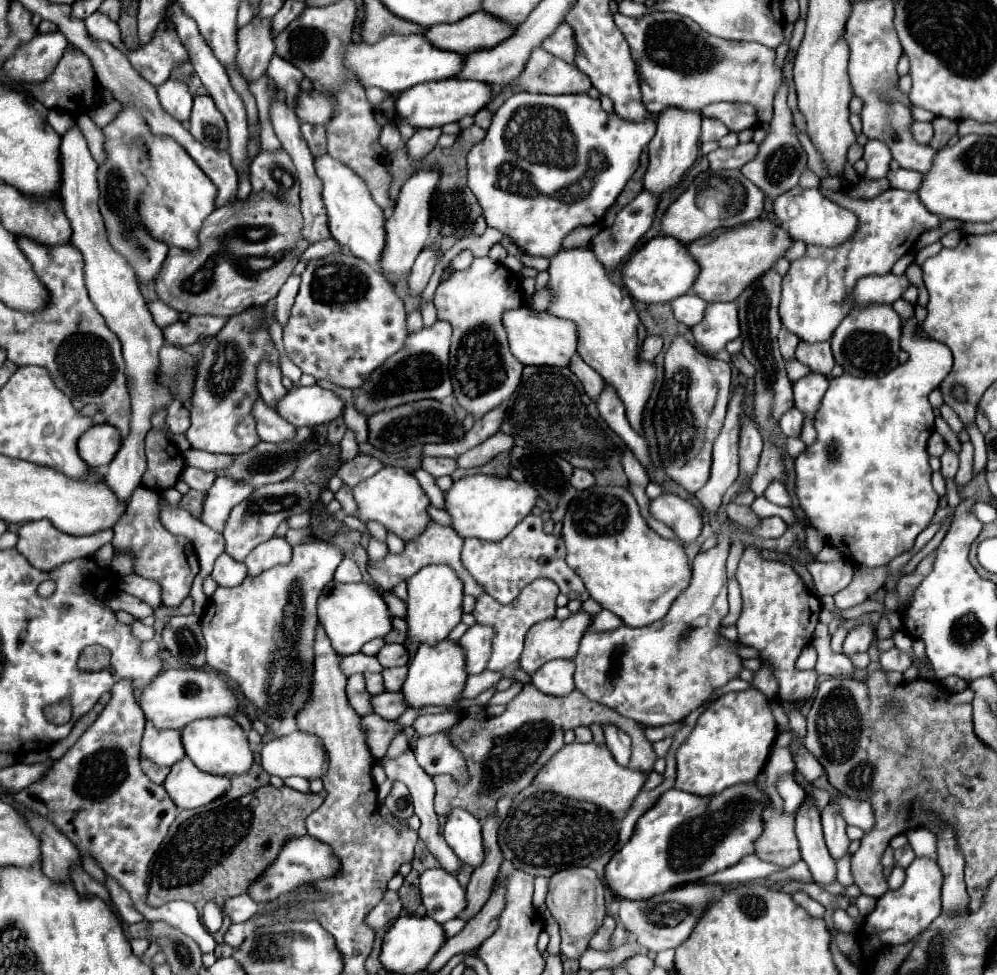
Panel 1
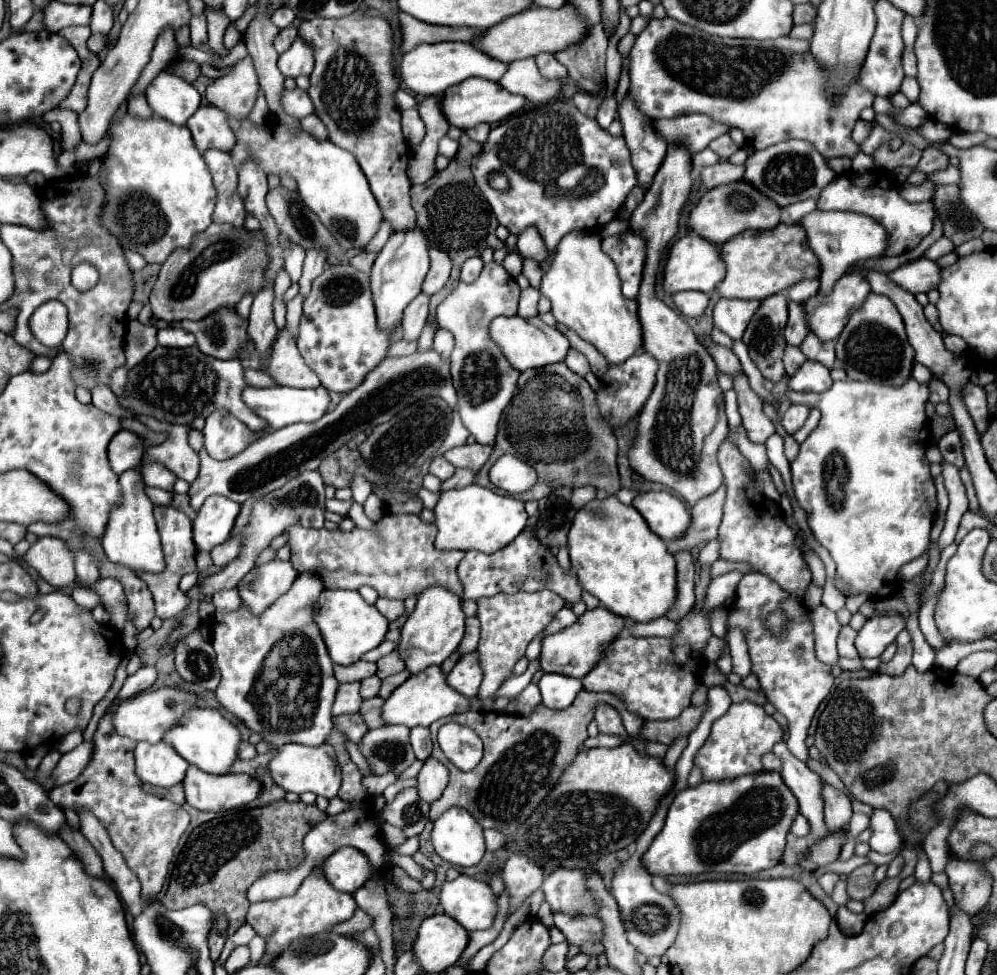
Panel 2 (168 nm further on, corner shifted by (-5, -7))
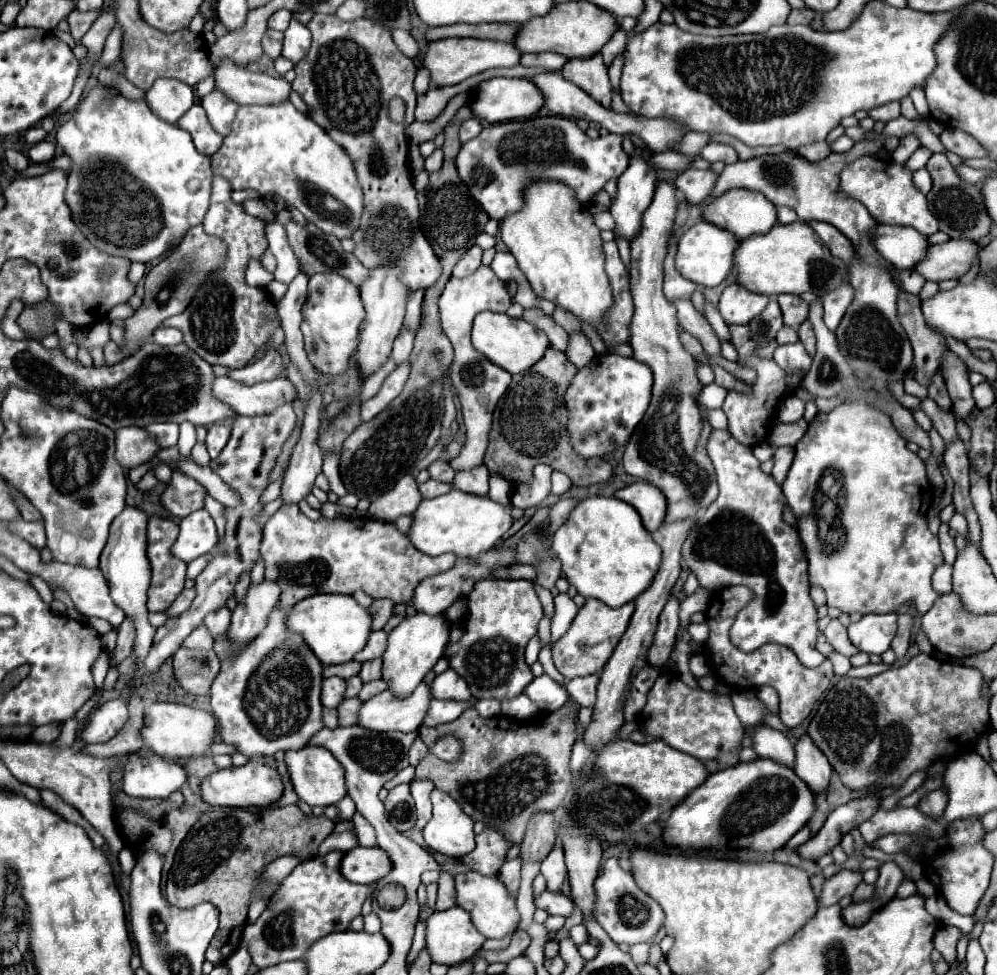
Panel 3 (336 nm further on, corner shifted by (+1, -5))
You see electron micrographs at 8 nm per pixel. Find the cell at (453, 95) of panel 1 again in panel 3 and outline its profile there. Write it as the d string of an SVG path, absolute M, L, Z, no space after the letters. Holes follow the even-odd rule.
M493 77L489 81L483 81L469 103L469 107L473 109L473 115L489 123L527 119L535 115L543 105L545 105L545 95L541 89L537 89L537 85L533 85L533 81L507 79L507 77Z

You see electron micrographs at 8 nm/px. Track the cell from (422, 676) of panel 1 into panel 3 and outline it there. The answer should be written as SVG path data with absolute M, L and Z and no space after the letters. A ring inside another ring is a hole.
M421 683L409 697L399 699L389 691L379 693L365 701L357 713L357 725L387 733L387 731L415 731L423 725L423 717L429 707L429 685Z

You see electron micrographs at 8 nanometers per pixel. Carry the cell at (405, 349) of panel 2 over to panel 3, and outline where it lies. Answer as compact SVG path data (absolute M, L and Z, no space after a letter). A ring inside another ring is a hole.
M389 359L373 377L369 377L365 383L363 383L363 387L361 387L361 393L359 393L359 401L363 403L363 401L367 401L367 399L371 399L379 389L381 389L381 385L383 385L383 379L391 373L395 369L395 365L393 365L393 361Z

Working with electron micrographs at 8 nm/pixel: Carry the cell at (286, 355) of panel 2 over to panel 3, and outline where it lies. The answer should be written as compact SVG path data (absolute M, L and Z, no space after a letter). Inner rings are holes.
M267 351L265 357L255 361L255 365L247 365L243 369L229 369L227 377L239 381L243 385L255 385L261 381L269 381L273 377L283 375L283 359L277 351Z

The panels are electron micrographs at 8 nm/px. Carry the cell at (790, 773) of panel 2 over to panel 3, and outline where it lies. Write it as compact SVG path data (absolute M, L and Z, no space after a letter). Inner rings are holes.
M757 725L753 729L751 743L753 743L751 747L759 757L769 757L769 759L781 761L783 765L793 767L793 745L785 733L769 725Z

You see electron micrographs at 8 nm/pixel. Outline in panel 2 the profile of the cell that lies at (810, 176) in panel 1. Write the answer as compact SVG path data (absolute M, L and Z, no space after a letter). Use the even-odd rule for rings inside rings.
M805 199L805 201L799 201L799 203L787 207L787 211L789 211L789 215L791 215L791 219L793 219L795 223L797 223L803 215L811 213L813 209L817 209L817 201L815 201L815 199Z

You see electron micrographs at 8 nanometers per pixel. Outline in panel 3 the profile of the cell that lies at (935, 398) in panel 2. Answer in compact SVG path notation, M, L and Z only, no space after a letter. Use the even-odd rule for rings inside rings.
M907 291L899 293L897 317L899 317L899 323L905 329L909 341L913 345L915 369L917 369L915 381L919 381L921 385L927 385L931 375L939 369L943 353L949 351L947 341L939 333L931 331L927 327L927 323L923 321L921 299L917 295L911 295Z

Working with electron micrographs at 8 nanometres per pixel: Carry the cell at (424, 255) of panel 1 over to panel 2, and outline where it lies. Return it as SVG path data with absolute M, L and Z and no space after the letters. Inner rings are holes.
M421 291L405 309L403 313L403 337L417 339L429 315L429 297Z

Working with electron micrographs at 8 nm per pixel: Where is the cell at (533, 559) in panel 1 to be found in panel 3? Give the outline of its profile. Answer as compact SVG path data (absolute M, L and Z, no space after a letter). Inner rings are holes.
M499 549L499 551L487 551L483 555L479 555L479 561L481 565L469 565L467 559L459 559L457 565L449 571L449 573L441 573L441 575L435 575L435 577L427 577L423 579L417 589L415 589L415 597L413 597L413 607L419 611L419 613L427 613L427 615L439 615L443 613L457 597L461 595L467 595L473 585L477 583L477 579L485 579L485 577L491 577L489 575L489 567L491 565L501 565L501 567L509 567L513 565L513 561L509 561L509 557L513 557L513 553L509 553L509 549Z

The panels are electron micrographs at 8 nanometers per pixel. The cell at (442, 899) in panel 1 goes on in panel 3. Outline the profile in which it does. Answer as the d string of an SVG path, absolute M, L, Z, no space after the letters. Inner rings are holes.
M469 871L469 873L459 873L455 877L455 885L457 885L457 905L471 913L473 923L477 923L477 929L485 937L489 937L489 939L503 939L505 935L511 935L511 933L517 931L521 915L517 911L515 897L499 881L499 877L485 877L481 873Z

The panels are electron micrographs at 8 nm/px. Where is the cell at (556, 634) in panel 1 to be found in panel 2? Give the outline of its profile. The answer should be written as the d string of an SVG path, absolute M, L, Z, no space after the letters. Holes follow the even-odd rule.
M605 607L585 611L571 627L565 627L553 635L543 637L541 655L539 655L541 671L563 673L569 677L583 679L583 675L587 675L587 671L591 671L595 659L599 659L599 647L603 647L603 643L609 643L613 637L617 637L623 631L623 627L625 627L625 619L611 615Z

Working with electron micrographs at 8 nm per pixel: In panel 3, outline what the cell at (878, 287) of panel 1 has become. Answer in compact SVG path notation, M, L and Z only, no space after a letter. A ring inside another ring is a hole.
M949 239L947 243L933 245L921 261L921 265L915 267L917 273L921 273L927 281L945 281L945 279L959 279L963 277L975 259L979 257L981 245L975 241L965 239Z

